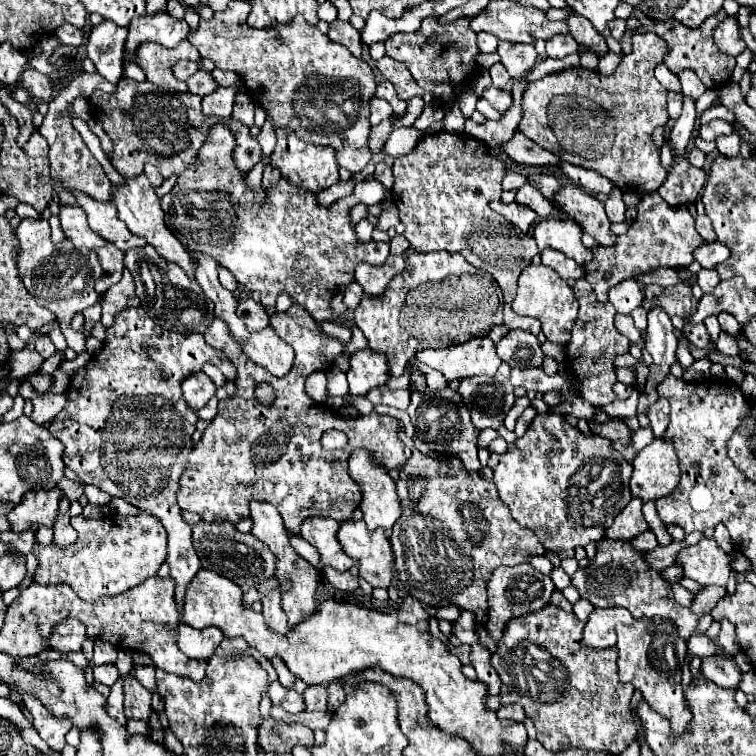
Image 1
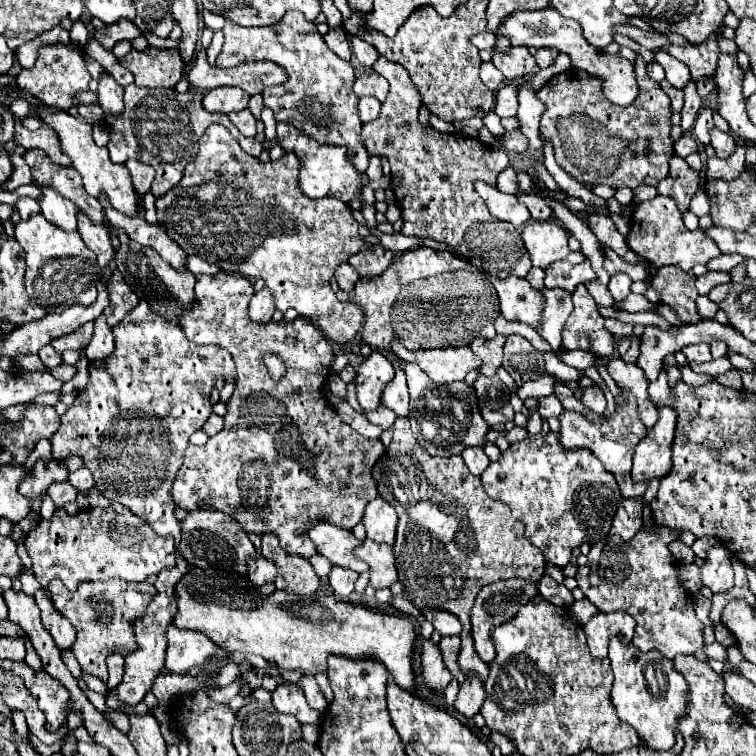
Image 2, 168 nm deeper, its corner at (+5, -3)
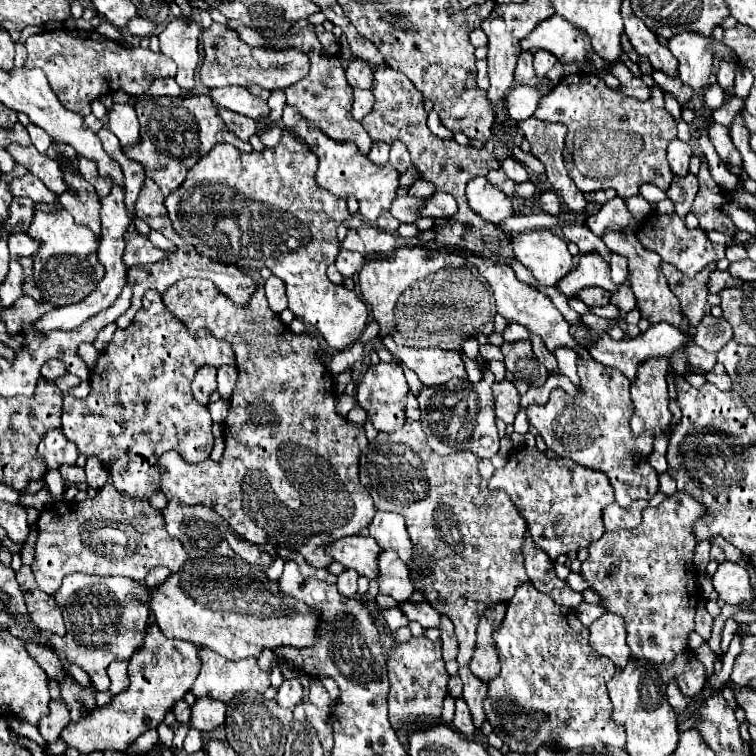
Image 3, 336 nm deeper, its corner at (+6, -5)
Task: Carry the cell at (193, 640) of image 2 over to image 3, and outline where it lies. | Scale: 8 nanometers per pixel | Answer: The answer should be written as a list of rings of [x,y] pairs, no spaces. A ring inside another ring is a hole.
[[[151,625],[143,647],[129,659],[129,689],[113,695],[109,705],[97,707],[89,717],[79,719],[77,723],[71,721],[69,727],[63,729],[61,737],[69,747],[79,749],[81,753],[105,749],[125,751],[127,745],[131,745],[141,733],[155,729],[163,721],[165,711],[189,691],[193,679],[197,679],[197,667],[201,667],[197,651],[197,645],[179,639],[167,639],[161,635],[157,625]]]

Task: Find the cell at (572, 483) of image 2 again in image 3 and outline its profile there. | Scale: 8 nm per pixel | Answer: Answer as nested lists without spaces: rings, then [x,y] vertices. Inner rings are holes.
[[[521,447],[511,453],[507,465],[497,469],[489,479],[489,489],[501,489],[509,495],[527,521],[533,541],[537,541],[553,561],[559,555],[589,547],[591,541],[601,539],[605,533],[601,511],[605,505],[613,503],[613,487],[605,475],[589,471],[571,459],[549,459],[537,447]]]

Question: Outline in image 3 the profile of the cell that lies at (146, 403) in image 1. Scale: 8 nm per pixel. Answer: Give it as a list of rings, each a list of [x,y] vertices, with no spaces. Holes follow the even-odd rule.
[[[149,289],[143,297],[143,307],[137,311],[133,323],[127,329],[119,329],[113,335],[109,347],[99,355],[97,365],[91,369],[91,393],[87,399],[65,399],[63,405],[63,435],[79,447],[85,457],[99,457],[111,475],[117,491],[133,495],[133,499],[145,499],[159,491],[161,471],[159,457],[175,449],[183,457],[197,457],[205,461],[213,449],[211,415],[205,405],[195,401],[191,381],[195,373],[211,363],[235,365],[235,355],[229,343],[215,339],[209,331],[187,331],[187,327],[165,309],[161,293]]]

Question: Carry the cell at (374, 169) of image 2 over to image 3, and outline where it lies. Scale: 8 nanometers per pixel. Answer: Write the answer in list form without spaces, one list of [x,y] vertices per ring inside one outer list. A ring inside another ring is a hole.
[[[373,143],[373,149],[371,149],[371,153],[367,157],[373,163],[377,163],[377,165],[385,165],[387,159],[389,159],[389,145],[385,145],[385,143]]]

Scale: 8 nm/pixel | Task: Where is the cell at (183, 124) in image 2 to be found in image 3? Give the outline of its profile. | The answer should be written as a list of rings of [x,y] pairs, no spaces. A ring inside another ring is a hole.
[[[185,95],[185,97],[147,97],[135,101],[135,113],[141,123],[141,139],[135,145],[123,147],[129,159],[139,161],[147,177],[157,183],[161,193],[167,197],[175,191],[183,181],[187,171],[215,145],[215,143],[231,143],[239,151],[251,153],[251,143],[245,143],[233,135],[223,119],[217,113],[217,107],[207,95]],[[169,105],[169,107],[163,107]]]

